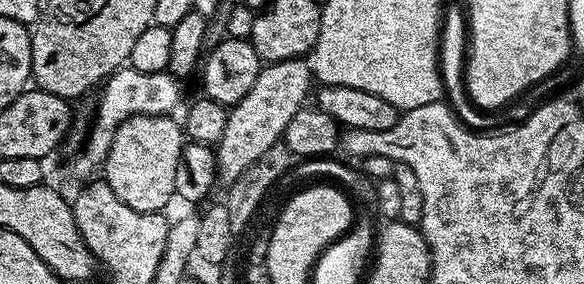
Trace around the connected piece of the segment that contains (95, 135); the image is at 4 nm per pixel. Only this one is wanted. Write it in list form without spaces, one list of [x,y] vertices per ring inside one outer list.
[[[125,66],[108,77],[99,89],[100,101],[96,104],[96,121],[91,121],[86,139],[79,152],[71,157],[72,172],[76,176],[91,177],[92,171],[103,165],[106,154],[110,154],[110,146],[114,142],[114,134],[122,122],[131,116],[166,116],[175,113],[180,104],[181,81],[171,72],[143,72]]]

